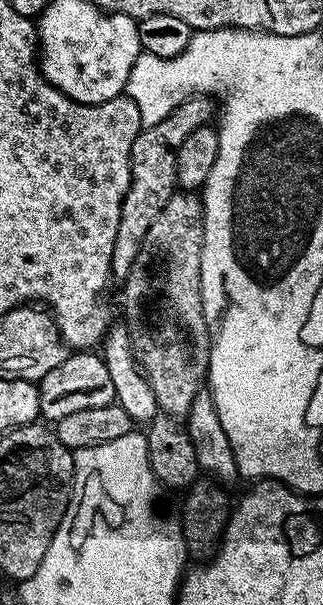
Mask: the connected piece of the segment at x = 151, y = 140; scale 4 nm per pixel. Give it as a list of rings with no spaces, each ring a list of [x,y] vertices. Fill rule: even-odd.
[[[188,98],[179,103],[167,118],[156,125],[143,128],[137,134],[131,151],[131,185],[121,206],[121,222],[117,230],[117,242],[113,246],[111,271],[116,277],[125,278],[133,266],[139,253],[141,242],[153,226],[157,214],[169,202],[169,198],[177,190],[175,183],[175,152],[202,124],[208,123],[211,108],[206,99]]]

